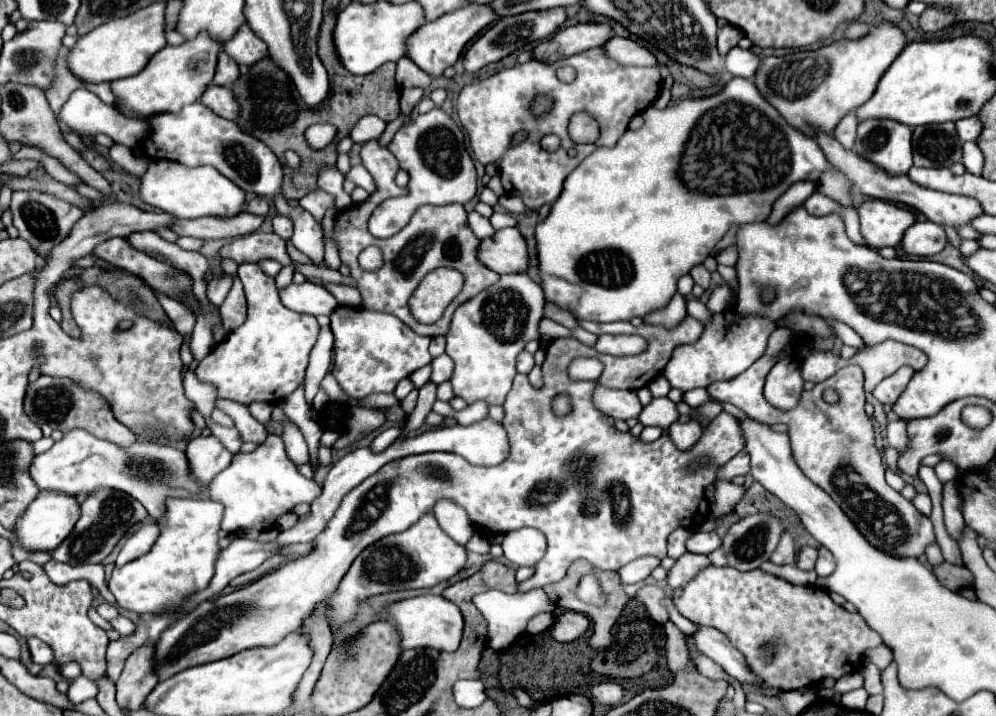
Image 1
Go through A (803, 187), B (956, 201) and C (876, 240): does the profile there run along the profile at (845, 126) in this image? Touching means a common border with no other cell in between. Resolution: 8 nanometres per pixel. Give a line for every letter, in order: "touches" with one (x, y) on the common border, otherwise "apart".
A: apart
B: touches (839, 142)
C: apart

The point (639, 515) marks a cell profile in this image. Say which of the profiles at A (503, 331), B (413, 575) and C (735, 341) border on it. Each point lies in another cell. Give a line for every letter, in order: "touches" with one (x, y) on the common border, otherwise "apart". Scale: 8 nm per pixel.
A: touches (509, 389)
B: touches (375, 542)
C: touches (679, 345)

